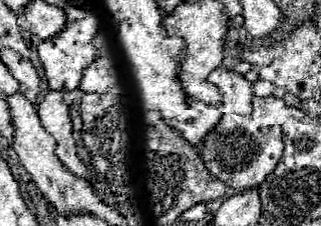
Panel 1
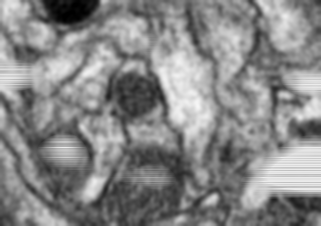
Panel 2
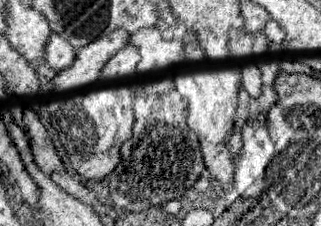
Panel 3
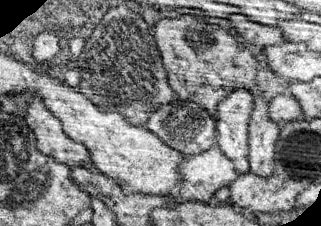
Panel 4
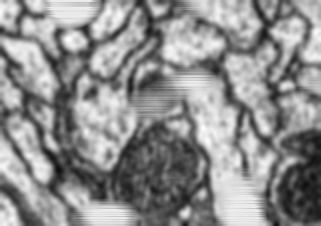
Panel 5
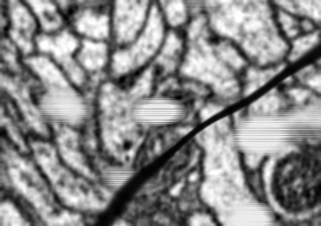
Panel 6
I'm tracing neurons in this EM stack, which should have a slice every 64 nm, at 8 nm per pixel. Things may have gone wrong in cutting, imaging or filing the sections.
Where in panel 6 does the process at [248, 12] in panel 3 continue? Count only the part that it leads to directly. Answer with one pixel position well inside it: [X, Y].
[290, 26]

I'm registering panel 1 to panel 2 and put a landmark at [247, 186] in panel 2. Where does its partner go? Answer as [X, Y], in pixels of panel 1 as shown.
[236, 198]

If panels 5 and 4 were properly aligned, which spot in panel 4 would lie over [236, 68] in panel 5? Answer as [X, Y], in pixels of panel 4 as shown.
[134, 197]

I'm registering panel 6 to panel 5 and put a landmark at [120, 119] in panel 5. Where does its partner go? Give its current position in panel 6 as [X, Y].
[131, 130]

